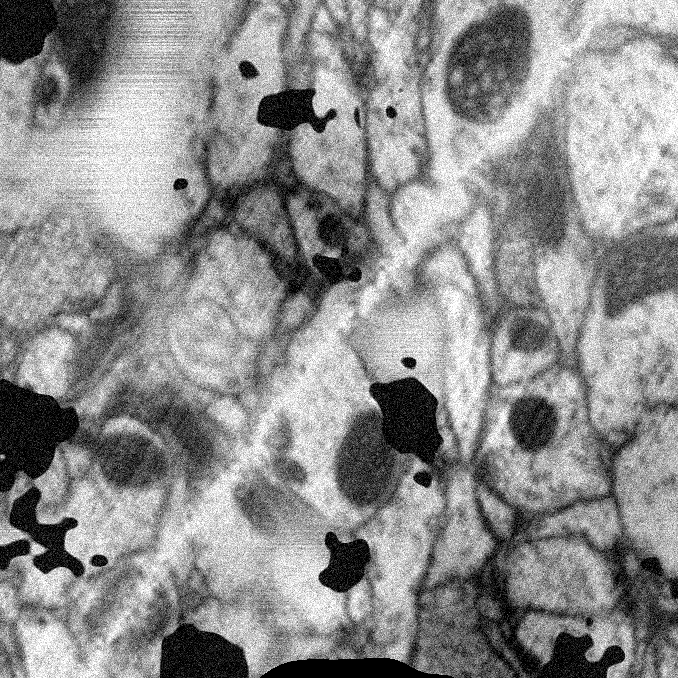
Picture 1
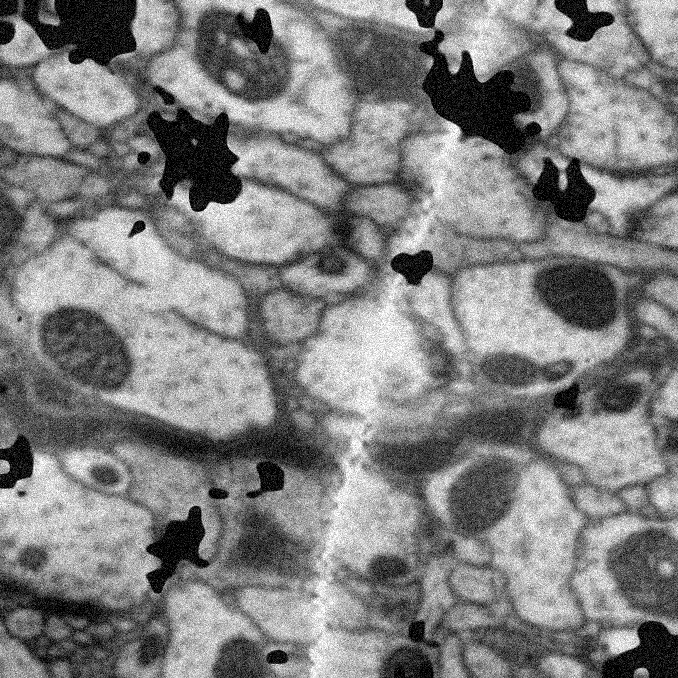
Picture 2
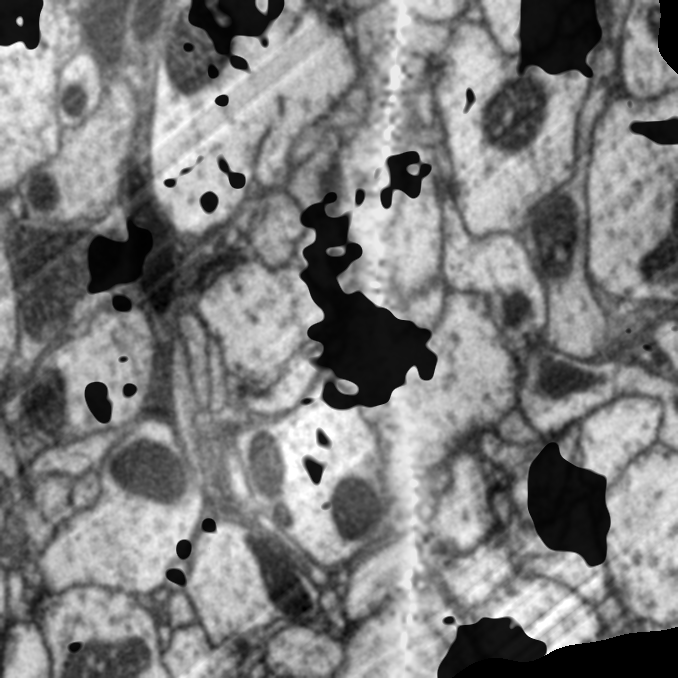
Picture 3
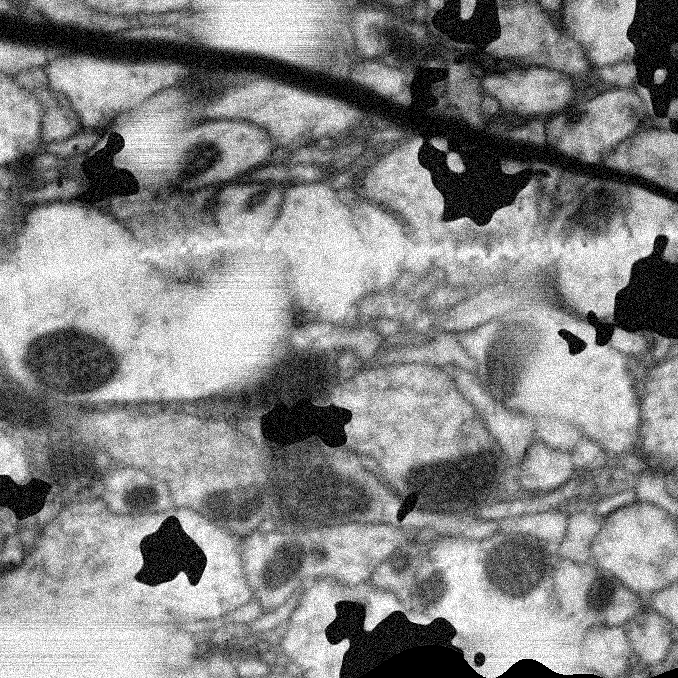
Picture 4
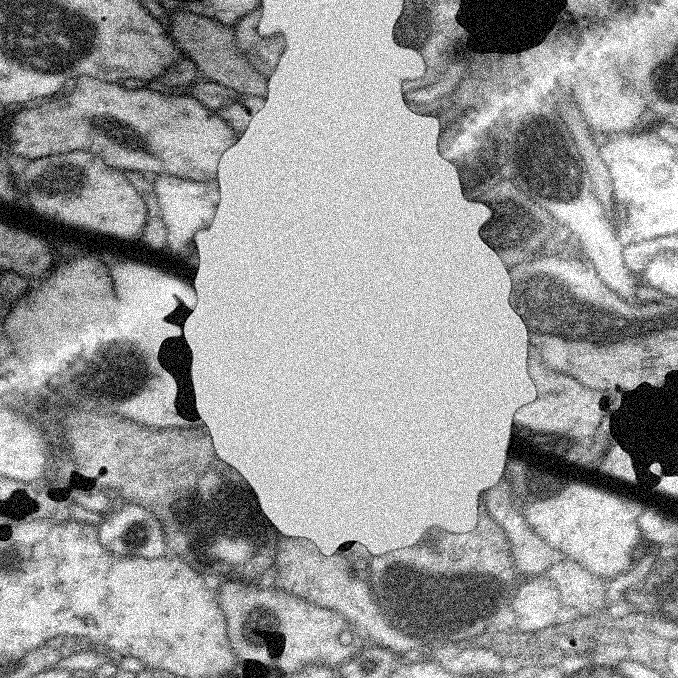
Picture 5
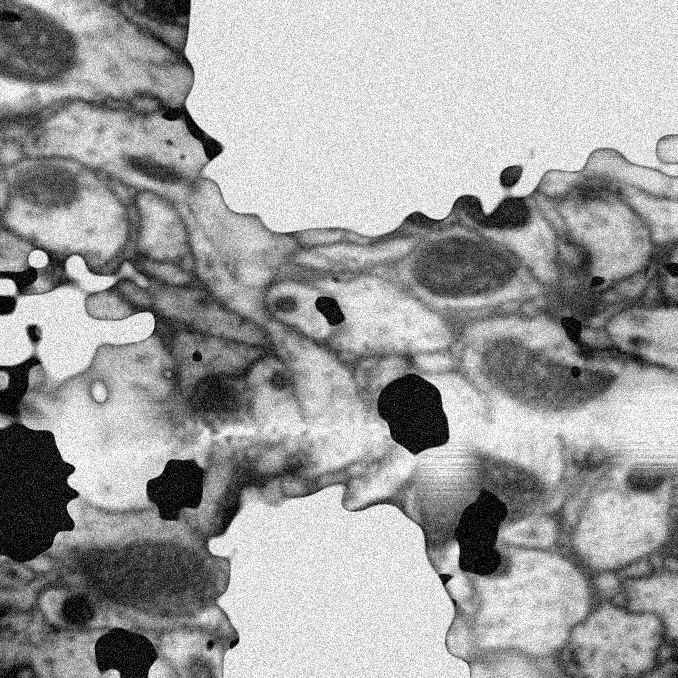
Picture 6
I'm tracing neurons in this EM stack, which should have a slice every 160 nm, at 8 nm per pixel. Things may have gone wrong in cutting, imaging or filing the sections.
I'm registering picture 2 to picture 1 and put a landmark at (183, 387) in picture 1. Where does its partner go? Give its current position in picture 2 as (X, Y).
(435, 425)

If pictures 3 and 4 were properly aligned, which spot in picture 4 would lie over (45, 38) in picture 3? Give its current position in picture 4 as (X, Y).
(87, 525)

